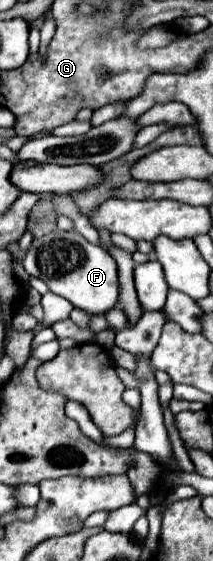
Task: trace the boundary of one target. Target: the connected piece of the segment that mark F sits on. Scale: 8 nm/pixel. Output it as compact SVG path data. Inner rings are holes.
M57 229L33 239L23 257L23 267L29 275L45 281L49 285L49 291L65 297L89 315L103 315L117 303L119 289L115 259L101 245L87 243L87 239L83 239L75 231Z

